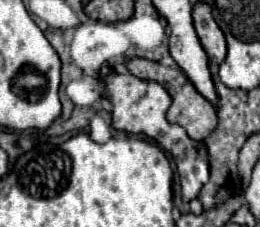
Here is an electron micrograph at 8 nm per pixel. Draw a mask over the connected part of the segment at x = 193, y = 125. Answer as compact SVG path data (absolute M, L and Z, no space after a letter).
M130 58L126 62L126 68L136 74L138 78L148 78L148 80L154 80L154 82L160 82L172 96L172 106L168 110L168 122L170 124L178 124L182 126L188 136L192 140L204 140L218 124L218 118L216 118L216 108L202 96L196 92L196 88L192 86L192 82L188 82L188 78L178 70L178 68L168 68L168 66L162 66L158 62L152 62L152 60L146 60L146 58Z

